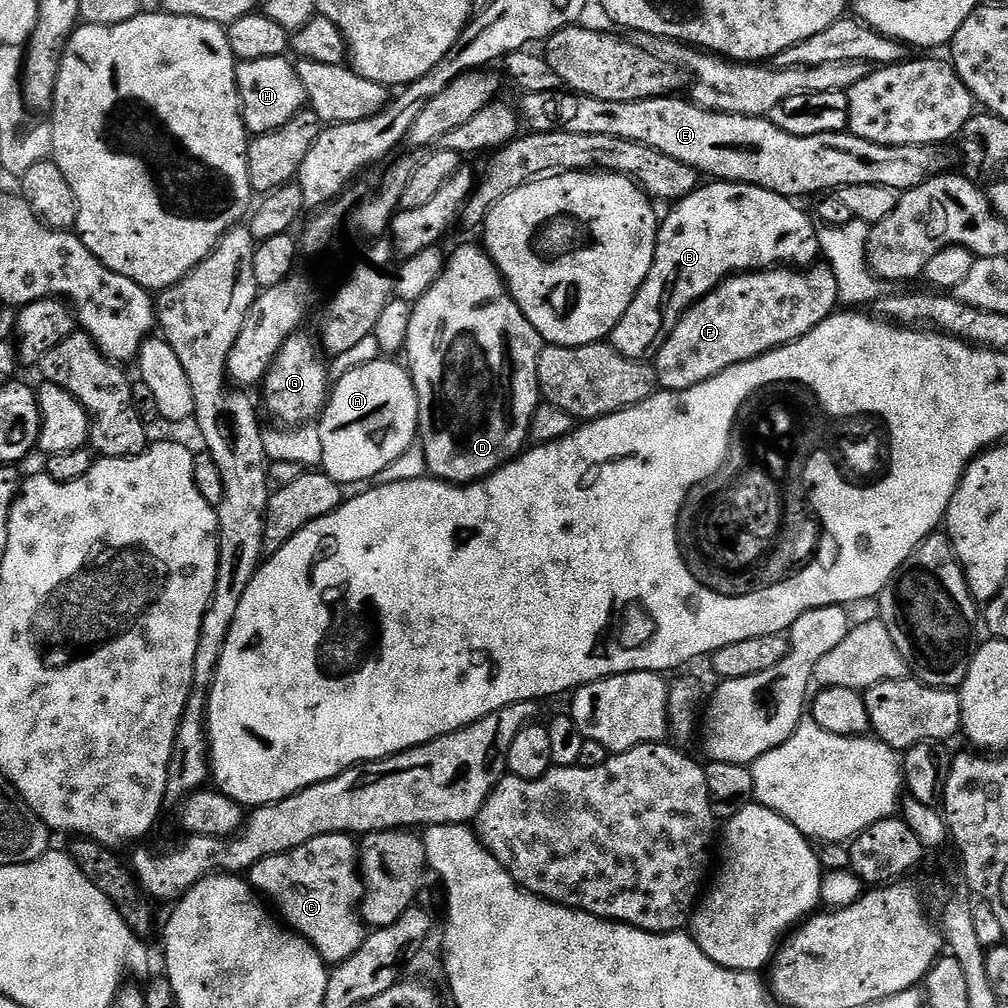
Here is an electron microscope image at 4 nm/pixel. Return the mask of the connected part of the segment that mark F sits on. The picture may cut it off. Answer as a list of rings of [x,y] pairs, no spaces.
[[[823,262],[803,270],[792,266],[777,266],[729,275],[712,292],[707,292],[703,298],[689,306],[680,315],[680,319],[671,325],[670,331],[655,349],[657,385],[665,392],[690,390],[722,374],[722,370],[730,366],[758,358],[784,344],[793,344],[795,340],[810,334],[814,326],[818,326],[827,316],[837,311],[837,294],[838,284],[834,274]]]

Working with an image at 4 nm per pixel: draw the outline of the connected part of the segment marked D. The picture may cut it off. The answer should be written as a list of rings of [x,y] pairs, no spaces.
[[[468,244],[465,248],[457,250],[453,256],[447,257],[444,271],[432,287],[426,290],[422,299],[412,304],[412,317],[410,318],[410,330],[408,331],[408,343],[406,345],[406,367],[412,377],[412,385],[418,398],[418,444],[424,453],[425,469],[435,479],[444,480],[447,484],[473,484],[476,480],[485,480],[491,472],[496,472],[503,464],[516,459],[525,451],[529,443],[528,427],[537,408],[542,403],[540,383],[538,382],[538,358],[540,352],[546,347],[546,342],[534,330],[534,326],[522,314],[522,310],[512,299],[512,293],[508,291],[500,273],[495,268],[492,260],[483,247]]]

